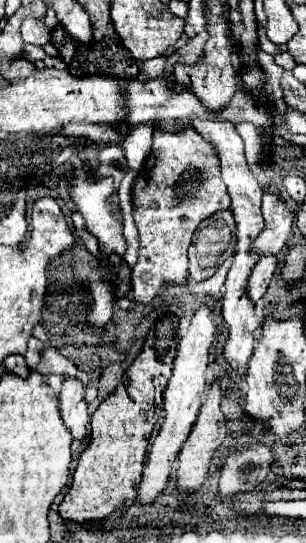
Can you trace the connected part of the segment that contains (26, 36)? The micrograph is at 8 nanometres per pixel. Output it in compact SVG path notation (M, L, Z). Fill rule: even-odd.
M25 19L21 25L21 37L25 43L47 45L51 43L51 33L55 27L47 27L43 19Z

